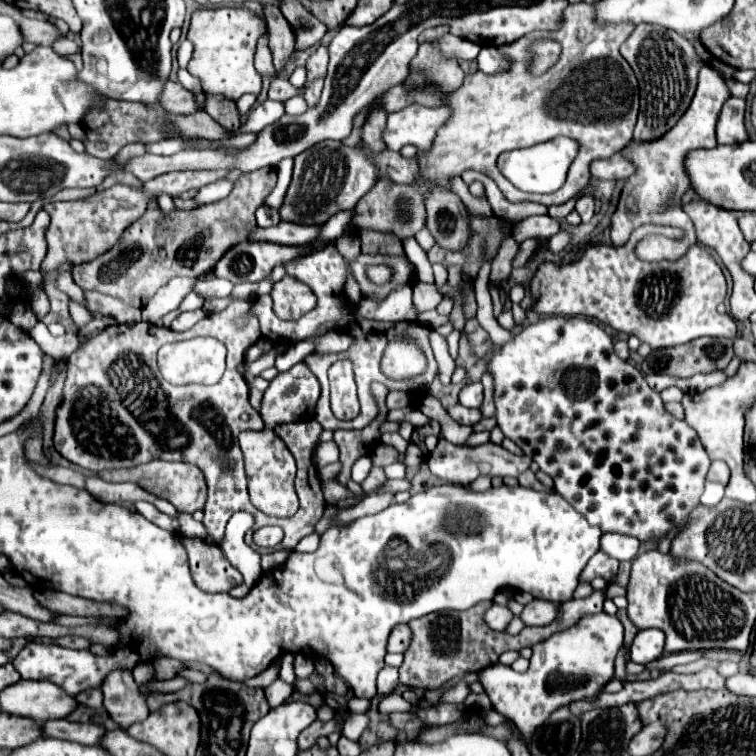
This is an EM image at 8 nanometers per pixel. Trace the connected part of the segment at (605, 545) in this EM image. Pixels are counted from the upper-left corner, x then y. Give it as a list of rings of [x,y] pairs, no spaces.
[[[604,534],[600,550],[604,550],[608,556],[626,562],[634,560],[640,550],[640,540],[634,540],[634,536],[620,536],[620,534]]]

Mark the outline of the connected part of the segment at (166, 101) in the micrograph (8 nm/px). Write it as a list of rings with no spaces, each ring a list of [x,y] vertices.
[[[168,82],[164,86],[162,92],[162,106],[170,112],[170,114],[194,114],[194,112],[202,112],[204,108],[198,108],[192,92],[188,92],[186,88],[182,88],[178,82]]]

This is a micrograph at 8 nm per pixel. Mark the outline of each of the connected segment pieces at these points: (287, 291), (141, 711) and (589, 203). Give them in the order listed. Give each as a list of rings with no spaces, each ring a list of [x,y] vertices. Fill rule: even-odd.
[[[284,276],[280,282],[276,282],[270,296],[274,300],[274,312],[282,320],[296,320],[316,306],[314,292],[290,276]]]
[[[114,668],[102,682],[104,692],[104,708],[110,712],[112,720],[118,722],[124,730],[134,724],[142,722],[148,716],[148,702],[146,696],[140,692],[134,678],[128,674],[126,668]]]
[[[582,196],[582,198],[578,198],[576,210],[578,210],[582,222],[590,222],[590,218],[594,216],[594,196]]]

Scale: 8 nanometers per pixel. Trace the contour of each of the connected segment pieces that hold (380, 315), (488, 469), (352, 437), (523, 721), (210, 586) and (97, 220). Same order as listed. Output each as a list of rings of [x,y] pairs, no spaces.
[[[406,284],[396,286],[380,302],[364,298],[356,306],[356,316],[366,318],[366,320],[378,320],[378,322],[412,320],[416,316],[414,308],[412,308],[412,288],[408,288]]]
[[[439,439],[438,446],[428,454],[426,458],[426,464],[430,468],[430,472],[450,484],[460,484],[460,486],[468,486],[470,482],[474,482],[478,476],[514,476],[518,478],[522,472],[526,472],[532,464],[532,460],[524,454],[512,454],[508,450],[504,450],[502,446],[498,444],[492,444],[492,442],[486,442],[486,444],[480,444],[480,446],[474,446],[474,448],[468,448],[468,446],[454,446],[454,444],[448,444],[444,440]]]
[[[378,392],[380,414],[370,426],[366,426],[362,430],[334,430],[334,442],[340,450],[340,462],[344,466],[340,476],[336,478],[338,484],[346,486],[350,480],[350,470],[352,470],[354,462],[360,456],[370,456],[372,450],[376,448],[376,444],[380,442],[380,426],[386,422],[386,416],[388,416],[386,394],[388,392]]]
[[[606,612],[582,616],[574,626],[534,644],[530,668],[526,672],[518,674],[510,666],[494,664],[478,674],[480,684],[490,696],[492,708],[508,716],[522,732],[526,744],[530,744],[536,728],[546,722],[554,710],[602,692],[606,682],[610,682],[614,676],[614,660],[622,648],[622,636],[624,628],[616,616]]]
[[[182,538],[186,544],[192,578],[206,592],[228,592],[232,586],[242,584],[242,574],[222,556],[218,546],[210,546],[204,540]]]
[[[186,170],[186,172],[170,172],[162,174],[154,180],[148,180],[140,188],[116,184],[104,192],[98,192],[84,200],[74,202],[52,202],[46,204],[44,210],[50,214],[50,228],[46,232],[48,240],[48,254],[42,262],[44,270],[54,270],[56,266],[68,262],[68,264],[82,264],[88,260],[94,260],[120,238],[124,228],[132,224],[138,216],[142,216],[150,204],[150,200],[156,200],[160,194],[168,196],[180,196],[188,190],[200,190],[206,184],[212,184],[224,176],[228,176],[230,170]]]

